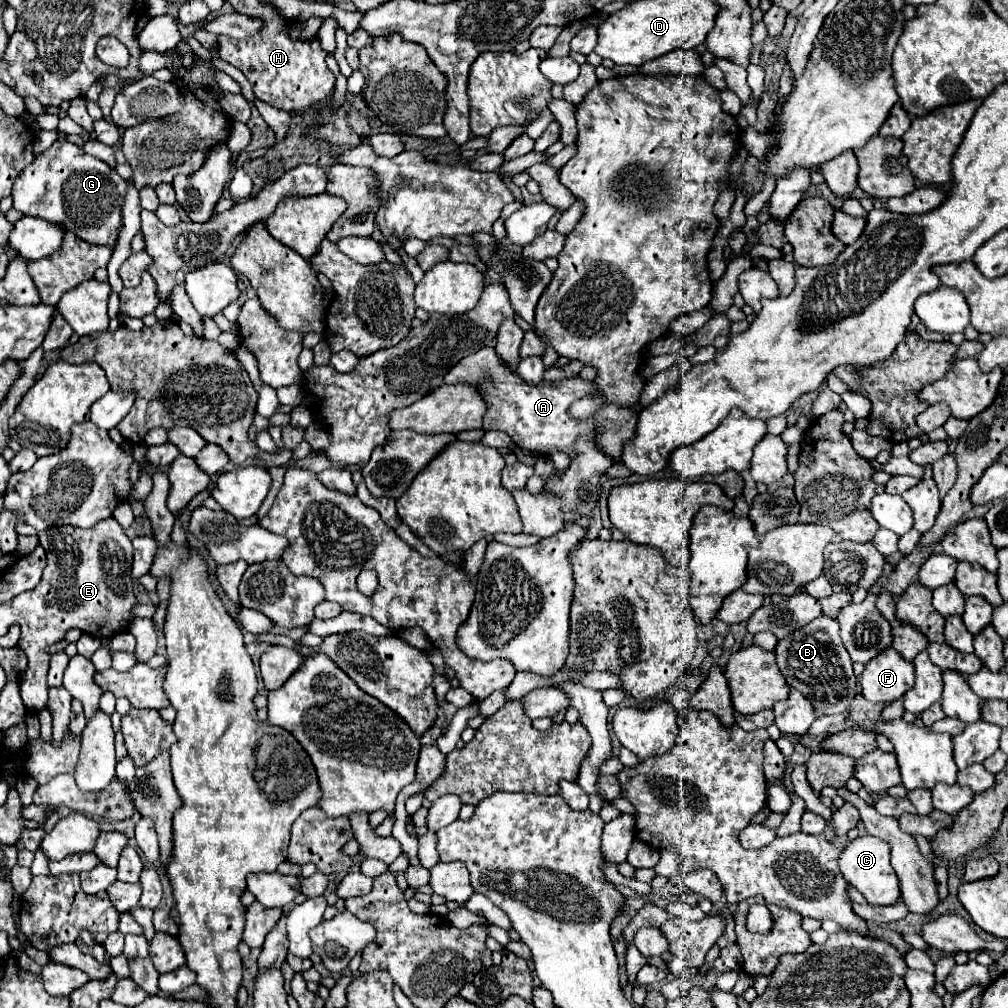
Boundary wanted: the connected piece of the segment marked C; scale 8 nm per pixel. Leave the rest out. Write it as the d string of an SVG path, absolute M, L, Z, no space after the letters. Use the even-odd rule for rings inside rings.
M859 836L843 848L839 858L839 868L843 876L849 880L849 884L853 884L853 888L857 888L869 904L897 904L901 896L899 878L889 858L891 858L889 844L885 844L875 836Z

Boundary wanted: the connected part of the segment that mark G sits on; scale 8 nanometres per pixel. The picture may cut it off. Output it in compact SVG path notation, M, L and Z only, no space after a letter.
M57 140L49 150L39 154L13 184L13 208L39 216L55 224L65 224L65 230L93 244L115 246L121 230L121 206L127 192L127 182L103 160L85 154L77 144Z

